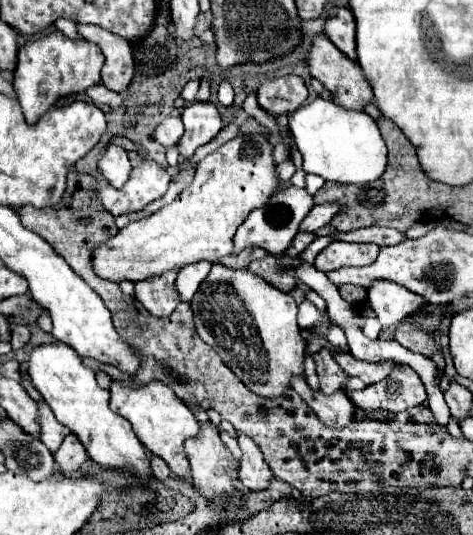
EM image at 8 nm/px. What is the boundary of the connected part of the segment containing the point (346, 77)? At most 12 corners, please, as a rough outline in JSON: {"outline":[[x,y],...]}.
{"outline":[[317,35],[307,59],[333,101],[363,111],[373,89],[359,63]]}

